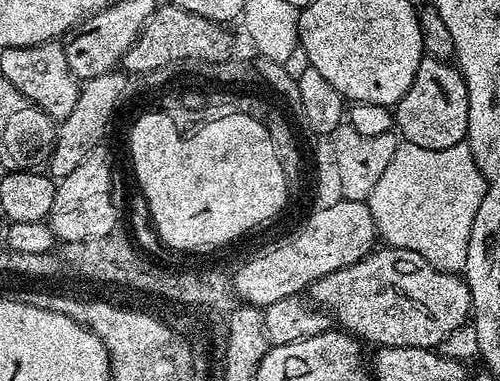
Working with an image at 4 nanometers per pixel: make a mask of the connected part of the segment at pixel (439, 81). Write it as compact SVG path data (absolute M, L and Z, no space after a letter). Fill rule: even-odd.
M432 56L423 57L409 92L393 107L393 122L402 141L417 148L444 150L460 145L467 136L469 92L458 65Z

